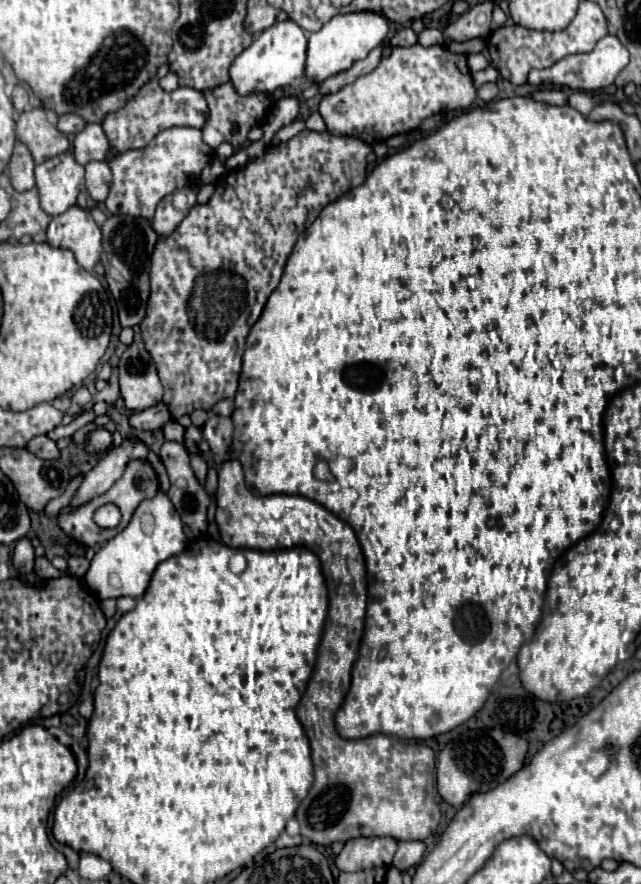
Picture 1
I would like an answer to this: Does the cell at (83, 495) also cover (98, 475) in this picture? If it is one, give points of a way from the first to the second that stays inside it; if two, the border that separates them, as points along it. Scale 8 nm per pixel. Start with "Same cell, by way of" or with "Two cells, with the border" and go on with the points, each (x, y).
Same cell, by way of (93, 485)

